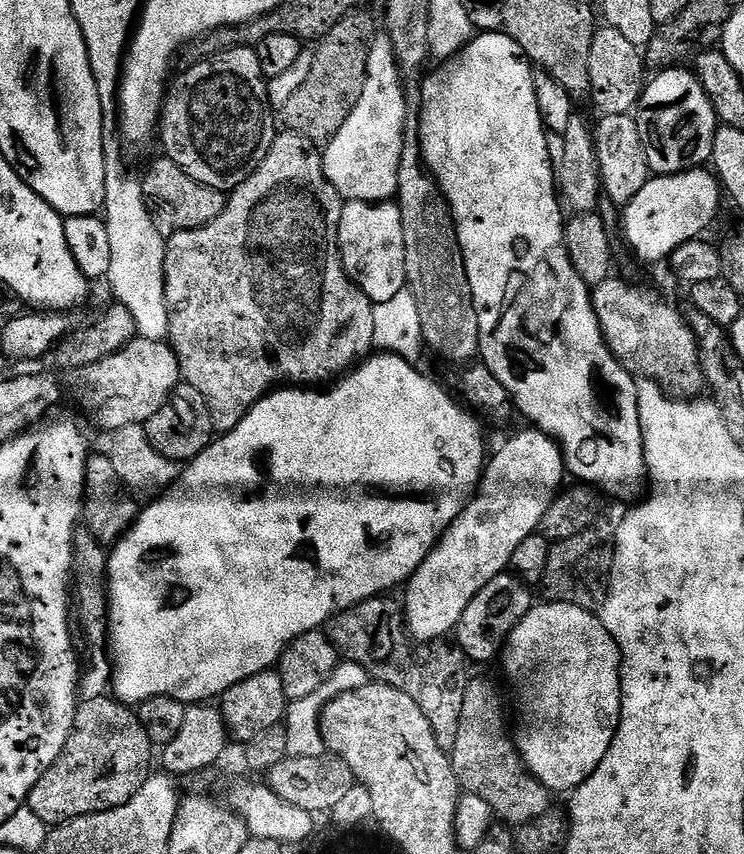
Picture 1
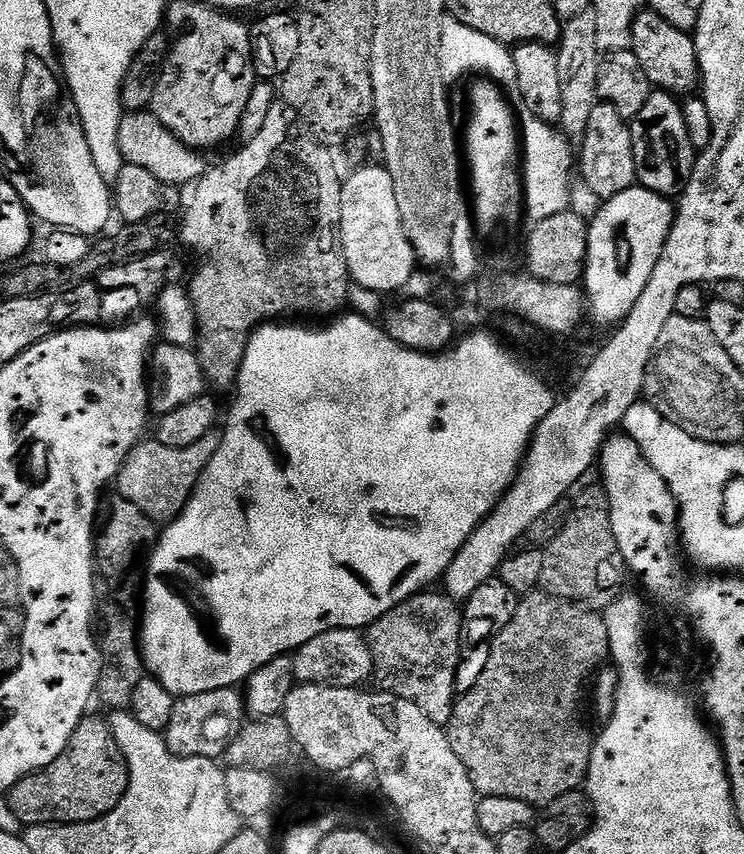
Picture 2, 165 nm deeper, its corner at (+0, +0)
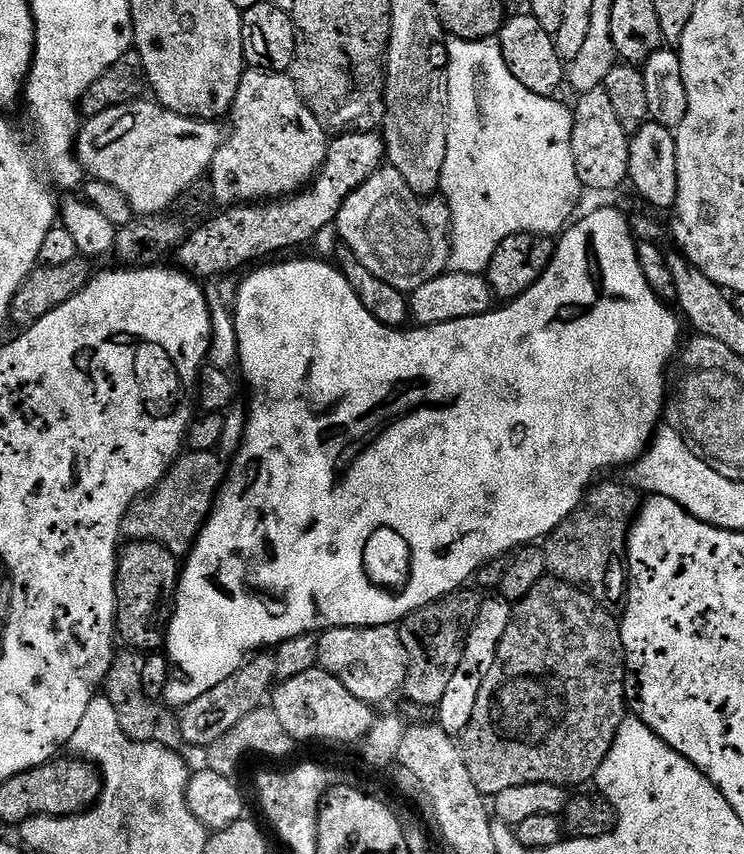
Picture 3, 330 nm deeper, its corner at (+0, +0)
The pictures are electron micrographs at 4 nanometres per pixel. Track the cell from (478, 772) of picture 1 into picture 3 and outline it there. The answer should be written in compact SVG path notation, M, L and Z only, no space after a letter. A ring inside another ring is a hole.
M545 578L526 594L512 610L510 626L506 626L506 634L502 634L502 642L496 651L494 662L482 682L482 690L478 690L478 702L474 702L474 714L468 723L468 729L462 737L462 751L466 770L470 770L470 778L474 786L478 786L480 795L495 798L502 790L510 790L510 786L530 786L531 784L553 784L565 790L572 790L575 784L584 784L596 771L605 767L610 750L616 741L618 726L622 726L626 709L624 699L630 696L630 688L624 685L626 665L624 647L620 633L620 620L612 617L605 605L598 603L593 596L587 596L582 589L576 588L564 580Z

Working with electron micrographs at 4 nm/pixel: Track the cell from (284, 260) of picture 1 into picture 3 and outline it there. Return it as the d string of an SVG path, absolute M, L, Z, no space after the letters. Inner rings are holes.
M263 70L245 71L232 103L231 120L232 132L230 128L225 135L224 145L218 154L214 154L210 169L217 205L239 206L245 202L267 202L273 198L296 194L312 184L324 164L330 136L298 94L291 75Z

